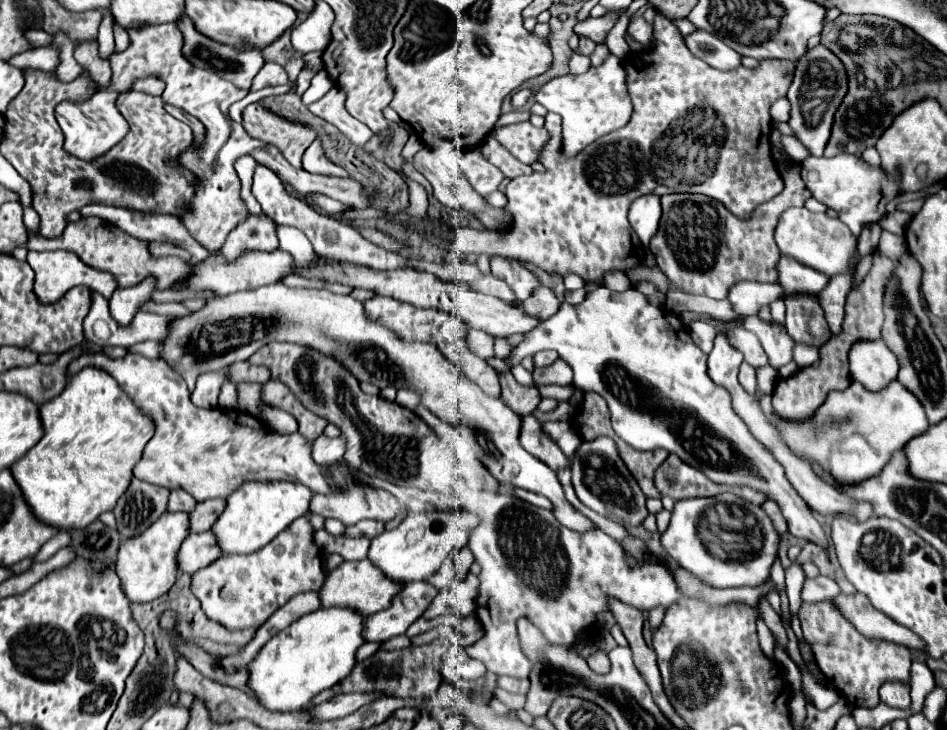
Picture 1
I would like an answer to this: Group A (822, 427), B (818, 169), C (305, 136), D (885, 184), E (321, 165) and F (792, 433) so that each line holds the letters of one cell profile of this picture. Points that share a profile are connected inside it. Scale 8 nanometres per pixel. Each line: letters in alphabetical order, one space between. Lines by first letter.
A F
B D
C
E

